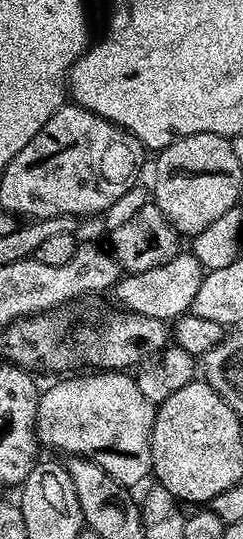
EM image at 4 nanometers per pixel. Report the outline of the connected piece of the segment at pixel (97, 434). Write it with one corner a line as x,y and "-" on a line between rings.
87,371
84,377
67,377
64,381
59,381
56,385
51,385
48,389
44,388
39,394
39,406
37,407
37,415
35,416
35,435
39,438
40,446
51,449
68,449
68,454
85,457
96,461
102,469
113,479
117,479
117,483
128,487
135,487
138,481
143,481
146,477
152,476
151,471
151,436
153,435
153,423
155,422
155,410
157,406
149,399
145,399
145,395
141,395
141,387
137,387
134,376
127,371

